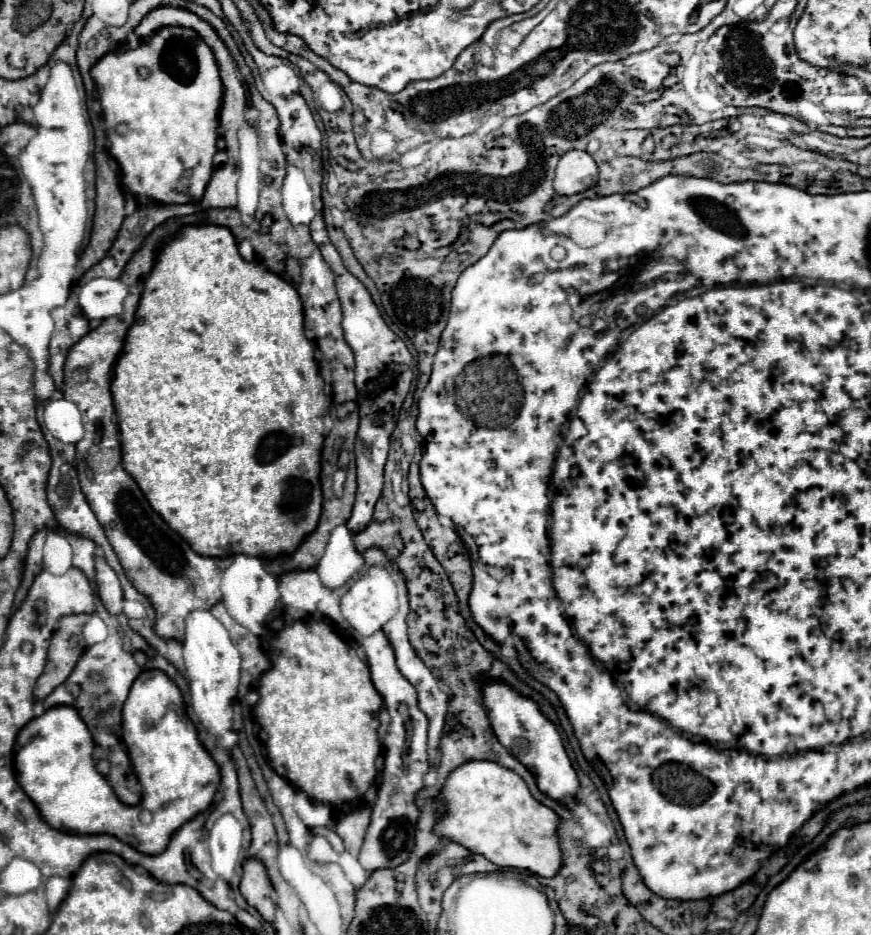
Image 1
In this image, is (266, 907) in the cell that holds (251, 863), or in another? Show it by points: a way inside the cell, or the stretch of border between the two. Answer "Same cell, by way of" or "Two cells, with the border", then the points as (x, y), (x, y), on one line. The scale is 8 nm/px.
Same cell, by way of (262, 904)

